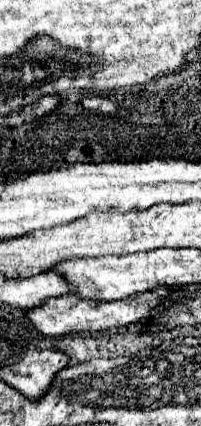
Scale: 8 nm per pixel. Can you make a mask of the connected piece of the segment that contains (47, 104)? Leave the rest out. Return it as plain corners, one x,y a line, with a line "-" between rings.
56,95
41,97
38,101
36,101
36,111
38,113
35,117
37,118
48,114
54,110
59,105
59,103
59,98

